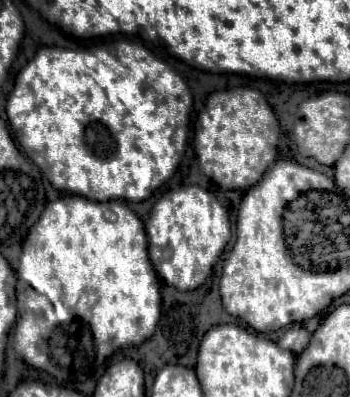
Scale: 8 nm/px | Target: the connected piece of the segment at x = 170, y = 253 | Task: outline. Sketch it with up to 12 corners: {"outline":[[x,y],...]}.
{"outline":[[198,185],[146,221],[166,285],[194,291],[230,241],[226,209]]}

